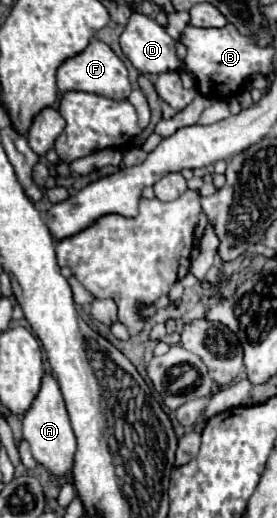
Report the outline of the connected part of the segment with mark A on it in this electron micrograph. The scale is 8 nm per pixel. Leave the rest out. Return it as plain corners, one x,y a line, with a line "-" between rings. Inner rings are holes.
44,375
38,397
34,399
32,407
24,413
22,433
24,433
24,439
30,443
36,463
46,467
54,477
64,477
72,471
74,453
76,453
76,437
74,437
74,431
64,407
60,387
52,375

